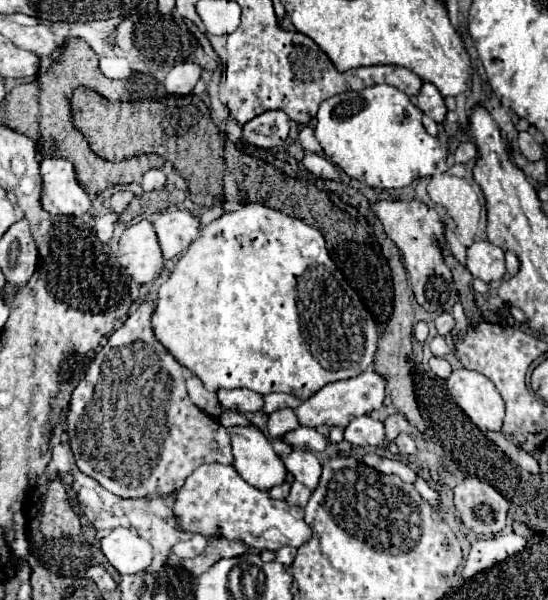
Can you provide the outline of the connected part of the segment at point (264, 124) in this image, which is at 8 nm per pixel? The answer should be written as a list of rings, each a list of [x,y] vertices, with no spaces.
[[[269,110],[243,126],[243,138],[259,148],[283,146],[289,134],[289,118],[281,110]]]

